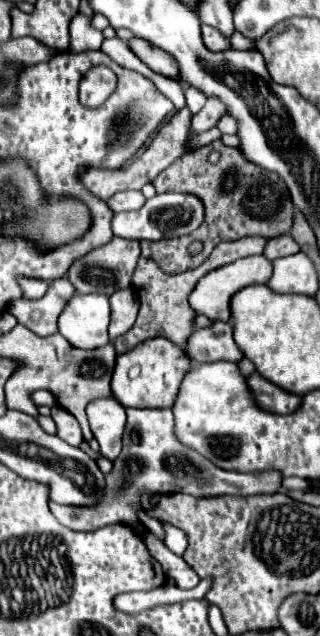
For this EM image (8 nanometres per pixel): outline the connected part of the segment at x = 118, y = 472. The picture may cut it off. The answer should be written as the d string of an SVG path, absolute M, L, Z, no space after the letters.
M169 408L165 410L127 410L127 432L123 436L123 452L113 462L111 474L107 474L105 498L95 508L73 508L49 502L53 516L71 530L93 532L109 524L135 522L135 500L139 490L155 490L159 494L189 492L191 496L253 496L265 492L277 492L281 488L281 476L277 472L241 474L225 472L211 460L205 460L199 452L185 448L175 436L175 420Z

